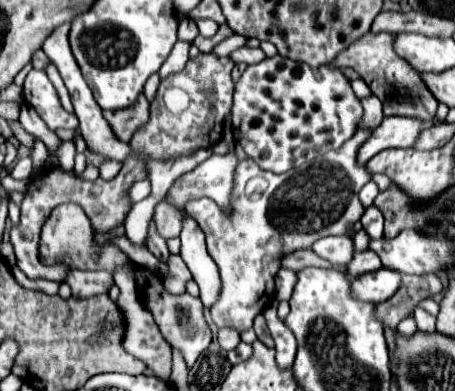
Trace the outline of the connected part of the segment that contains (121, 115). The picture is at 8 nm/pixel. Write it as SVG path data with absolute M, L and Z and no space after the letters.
M142 94L138 104L134 104L130 110L118 110L114 114L104 112L104 118L108 120L112 132L116 134L118 140L130 142L134 132L148 122L148 118L150 118L150 104L148 104L148 100Z

